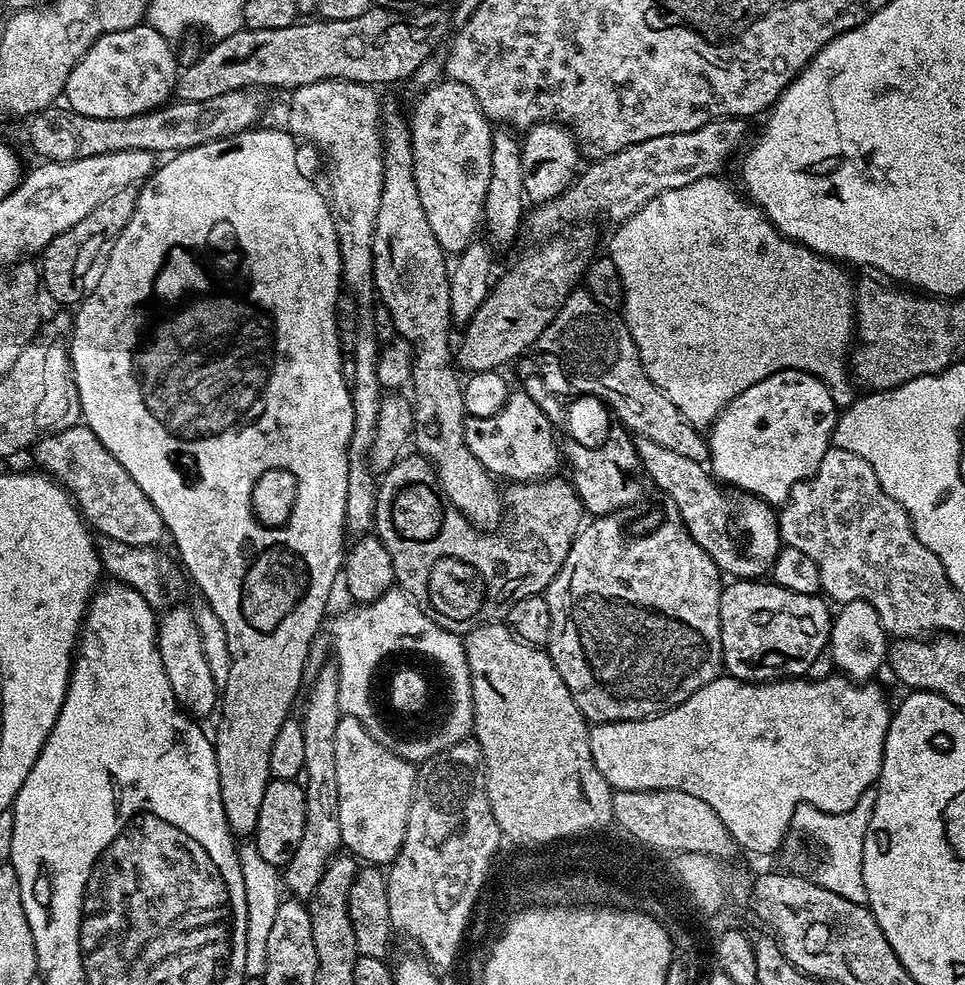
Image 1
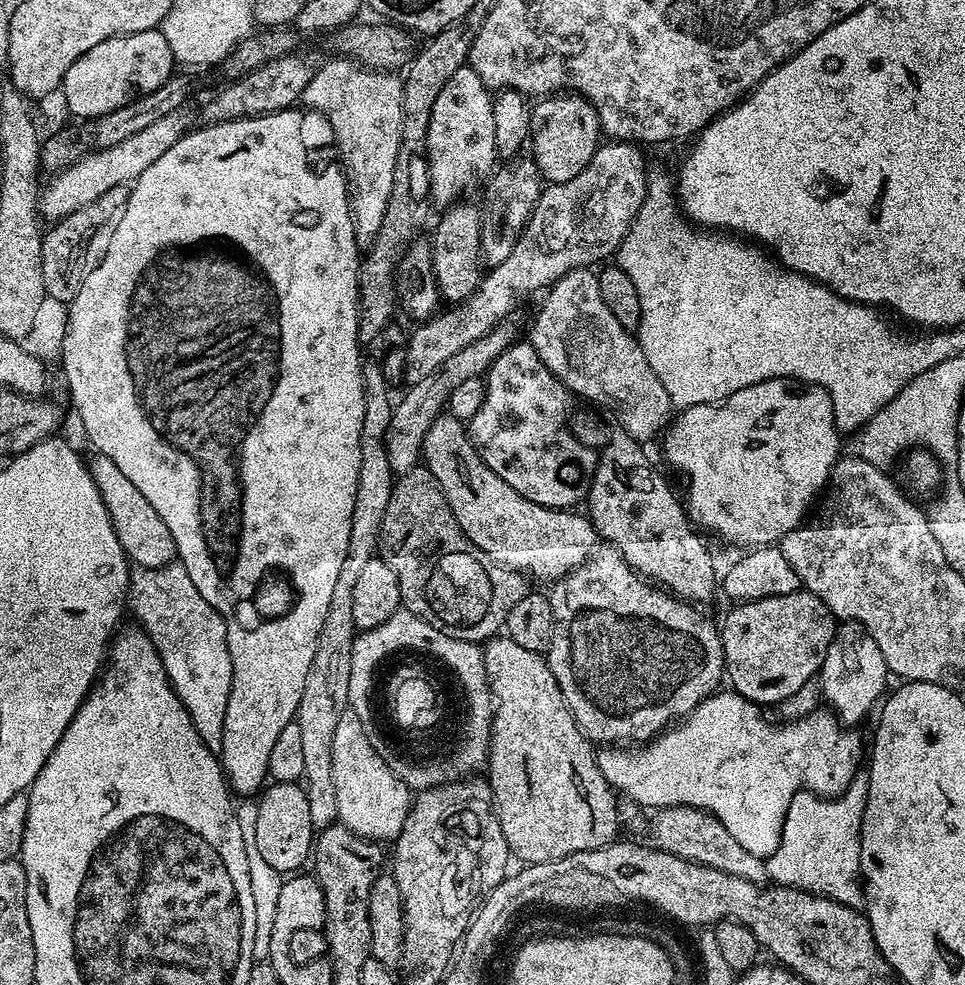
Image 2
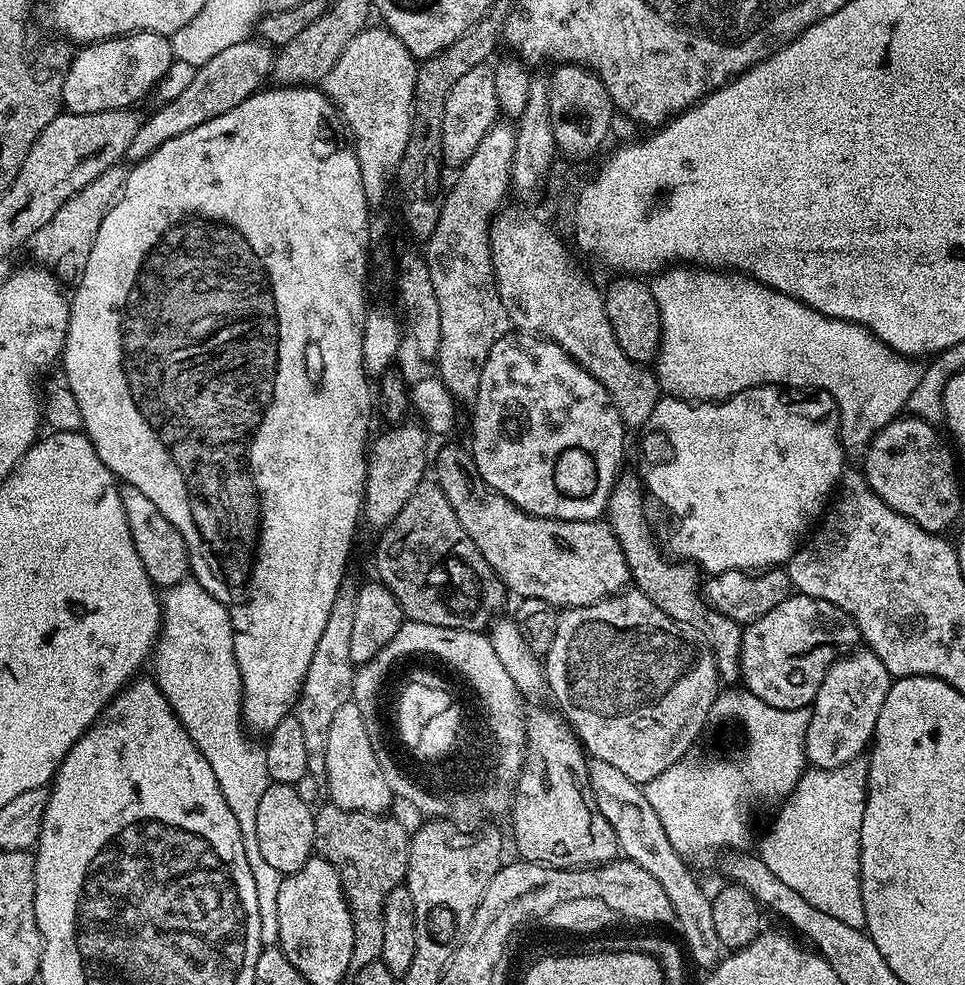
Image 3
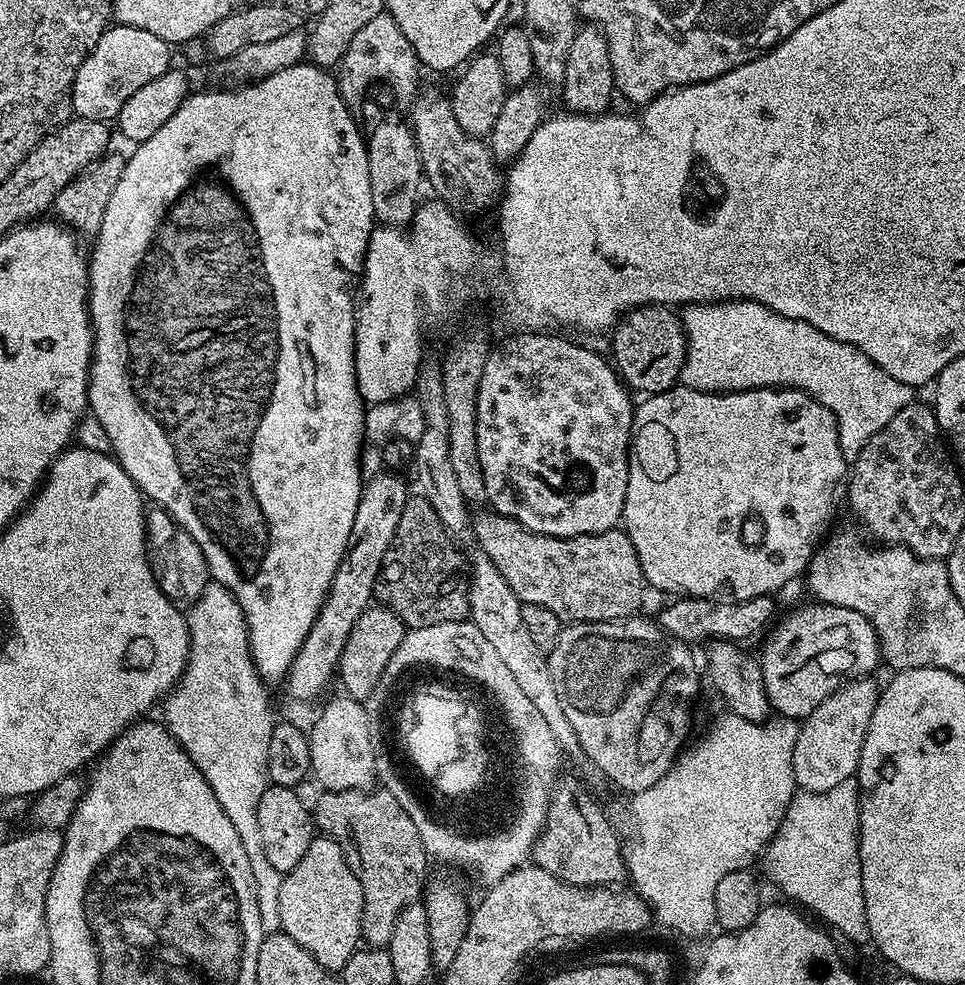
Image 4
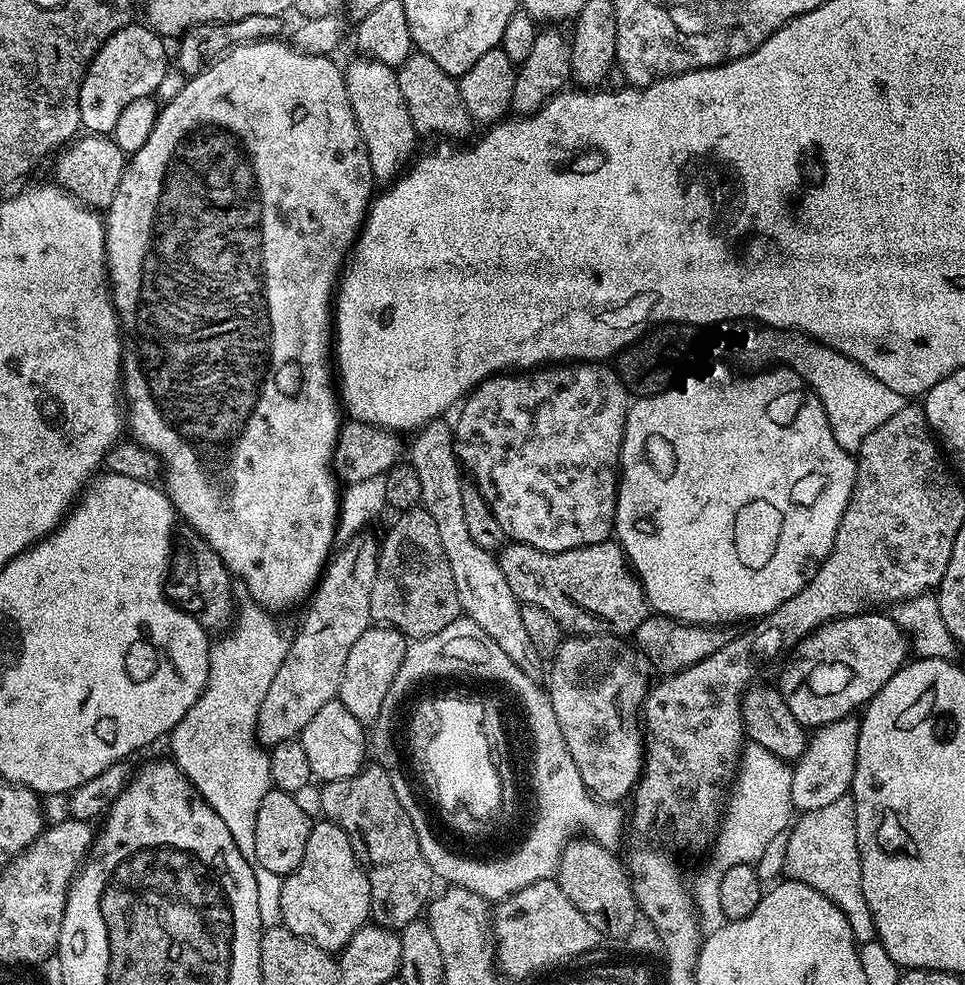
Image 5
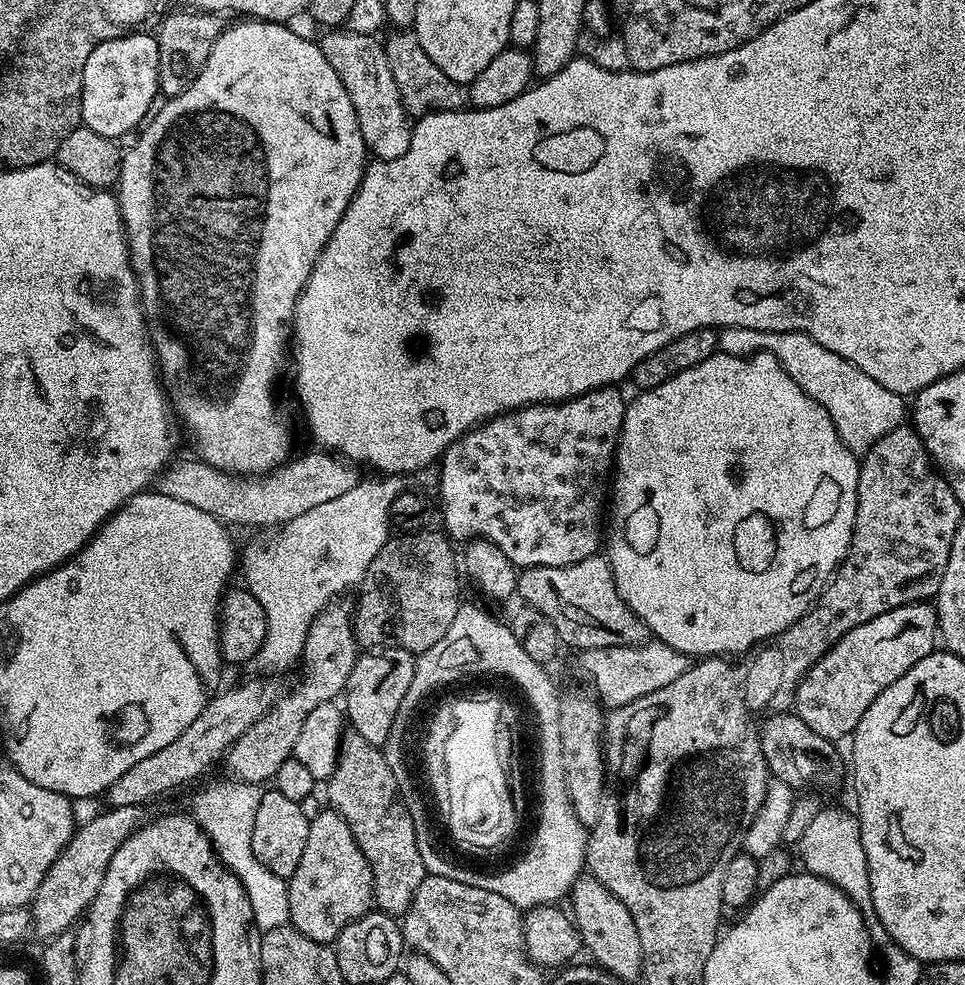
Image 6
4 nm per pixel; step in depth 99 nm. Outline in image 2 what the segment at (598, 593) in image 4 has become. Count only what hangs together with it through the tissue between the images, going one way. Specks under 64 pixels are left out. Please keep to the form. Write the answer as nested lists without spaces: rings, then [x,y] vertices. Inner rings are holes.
[[[441,414],[426,430],[422,464],[438,482],[462,535],[502,566],[530,576],[532,572],[533,581],[555,582],[582,566],[597,551],[598,533],[587,515],[579,516],[576,510],[547,508],[522,498],[514,486],[502,482],[482,462],[465,421],[454,415]]]

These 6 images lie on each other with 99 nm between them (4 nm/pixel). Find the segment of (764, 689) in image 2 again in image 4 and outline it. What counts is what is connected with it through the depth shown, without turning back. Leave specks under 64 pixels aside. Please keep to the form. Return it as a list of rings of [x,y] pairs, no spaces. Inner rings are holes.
[[[811,603],[790,613],[780,625],[777,623],[767,633],[769,636],[764,649],[758,652],[771,711],[797,722],[803,721],[815,708],[822,706],[828,695],[841,684],[867,677],[882,664],[874,626],[862,618],[858,610]]]

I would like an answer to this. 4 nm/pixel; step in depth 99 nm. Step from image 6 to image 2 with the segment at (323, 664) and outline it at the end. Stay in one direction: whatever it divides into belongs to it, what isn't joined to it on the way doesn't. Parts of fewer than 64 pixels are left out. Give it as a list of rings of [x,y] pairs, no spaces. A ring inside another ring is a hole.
[[[508,326],[491,328],[485,336],[470,342],[470,346],[458,350],[454,358],[442,362],[442,366],[438,366],[434,374],[422,378],[422,382],[407,385],[408,393],[401,400],[395,401],[390,426],[386,430],[386,454],[390,458],[393,473],[409,472],[421,463],[426,430],[430,430],[434,418],[442,414],[442,409],[447,405],[448,397],[451,396],[453,390],[462,386],[466,378],[483,377],[489,366],[498,358],[498,354],[502,354],[509,344],[513,343],[514,336],[511,330],[504,327]]]

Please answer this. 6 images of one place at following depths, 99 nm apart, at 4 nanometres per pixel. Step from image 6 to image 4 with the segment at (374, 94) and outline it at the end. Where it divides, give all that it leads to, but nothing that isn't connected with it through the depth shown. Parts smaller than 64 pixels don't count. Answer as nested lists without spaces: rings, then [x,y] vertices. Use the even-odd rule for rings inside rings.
[[[384,116],[381,120],[376,120],[372,124],[372,129],[367,129],[366,132],[366,143],[368,146],[368,161],[370,162],[370,198],[374,198],[374,214],[376,220],[384,226],[407,226],[412,223],[414,214],[416,213],[418,205],[421,203],[422,197],[420,197],[420,184],[425,183],[424,179],[424,167],[420,161],[420,155],[418,154],[418,146],[416,145],[416,136],[412,133],[411,127],[407,123],[404,124],[396,116]]]

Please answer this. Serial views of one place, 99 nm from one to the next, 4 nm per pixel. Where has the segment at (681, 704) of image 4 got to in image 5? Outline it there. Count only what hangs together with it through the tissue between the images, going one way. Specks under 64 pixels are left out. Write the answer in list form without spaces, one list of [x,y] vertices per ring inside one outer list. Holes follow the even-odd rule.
[[[569,635],[561,639],[556,655],[550,661],[552,669],[548,672],[546,687],[548,697],[554,706],[554,715],[558,717],[558,726],[562,726],[562,738],[566,738],[566,750],[570,750],[570,758],[574,758],[574,766],[578,766],[578,774],[582,774],[582,782],[588,787],[589,792],[601,802],[620,802],[635,789],[640,780],[640,774],[644,771],[644,741],[642,739],[642,720],[638,713],[641,711],[644,698],[650,691],[650,683],[642,673],[636,672],[636,656],[638,652],[635,647],[624,645],[623,639],[614,636],[578,636]]]

